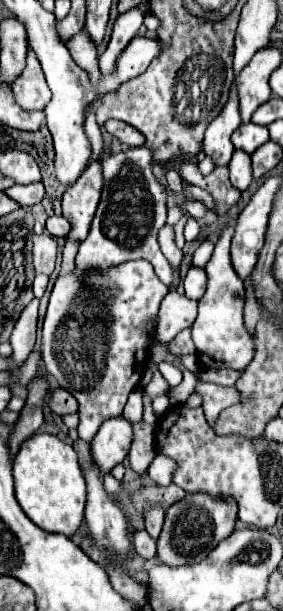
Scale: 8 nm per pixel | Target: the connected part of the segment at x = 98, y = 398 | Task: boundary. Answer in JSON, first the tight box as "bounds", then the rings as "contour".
{"bounds":[41,261,169,441],"contour":[[[127,261],[105,275],[91,273],[83,281],[73,273],[55,281],[43,321],[41,353],[47,373],[79,401],[81,439],[91,441],[103,421],[123,413],[129,393],[147,369],[157,311],[165,293],[169,287],[159,281],[147,261]]]}

